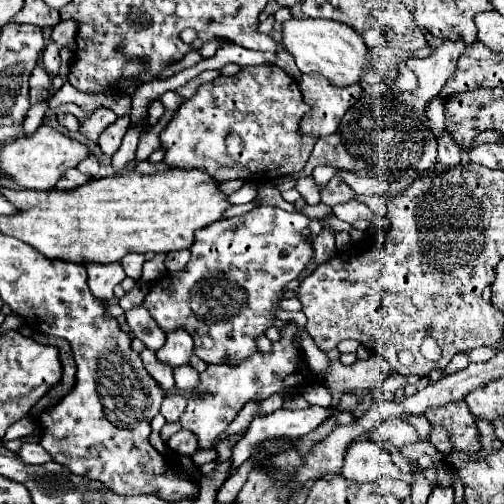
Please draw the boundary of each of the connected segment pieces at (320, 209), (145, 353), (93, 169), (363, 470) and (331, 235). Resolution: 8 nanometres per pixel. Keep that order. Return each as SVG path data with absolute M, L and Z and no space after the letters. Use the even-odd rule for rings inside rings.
M319 203L319 205L307 205L307 207L303 209L303 213L305 213L307 217L311 217L311 219L321 219L327 211L331 211L331 207L329 207L329 205L323 205L323 203Z
M143 349L141 351L141 359L145 363L145 369L149 371L149 375L153 375L153 379L163 387L163 389L171 389L175 385L173 381L173 369L169 365L163 365L157 361L155 353L151 349Z
M91 155L91 157L83 159L83 161L77 165L77 169L79 169L81 173L85 173L85 175L97 177L97 173L99 173L99 161L97 161L97 159Z
M361 439L349 445L341 467L341 475L355 483L369 483L381 477L405 479L399 467L393 463L389 449L371 439Z
M323 229L315 241L313 241L313 247L315 247L315 255L313 259L317 263L325 263L329 261L337 251L335 251L335 231L333 229Z

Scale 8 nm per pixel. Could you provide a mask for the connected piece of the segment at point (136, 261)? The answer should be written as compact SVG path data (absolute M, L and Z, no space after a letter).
M125 255L121 259L121 265L123 265L127 277L131 277L131 279L139 279L141 277L143 263L145 263L145 257L143 255Z

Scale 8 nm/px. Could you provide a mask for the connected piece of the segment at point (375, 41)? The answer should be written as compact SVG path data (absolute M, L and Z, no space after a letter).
M365 31L363 39L369 47L377 47L377 45L387 45L387 35L381 31Z

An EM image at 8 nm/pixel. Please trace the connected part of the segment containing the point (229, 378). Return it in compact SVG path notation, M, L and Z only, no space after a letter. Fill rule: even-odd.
M291 323L287 329L281 329L281 341L273 343L271 353L253 353L249 359L245 359L239 365L209 365L205 373L201 373L201 383L195 391L207 393L205 399L187 401L187 409L181 415L179 423L183 429L189 429L199 439L199 449L211 449L215 439L231 425L231 421L237 417L239 409L249 399L267 399L273 393L287 391L289 389L301 389L307 383L309 369L303 359L303 355L293 347L295 337L295 323Z

